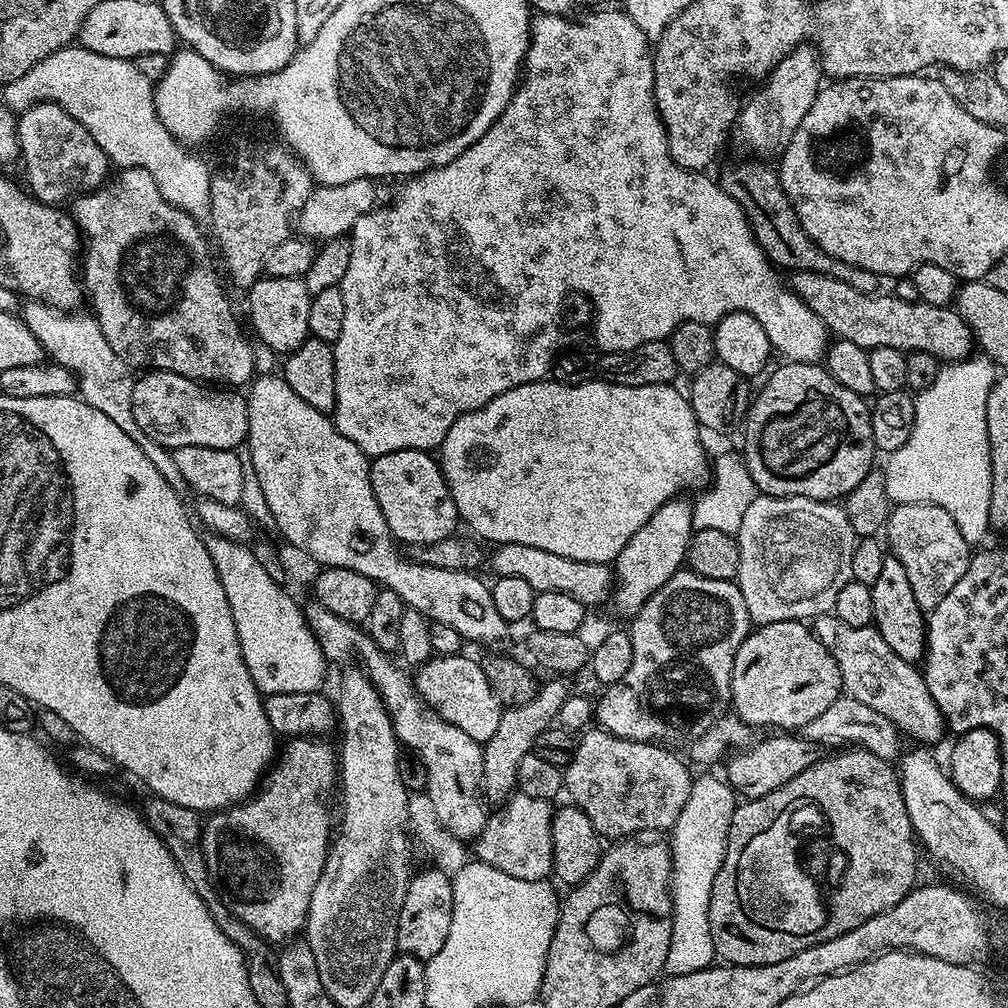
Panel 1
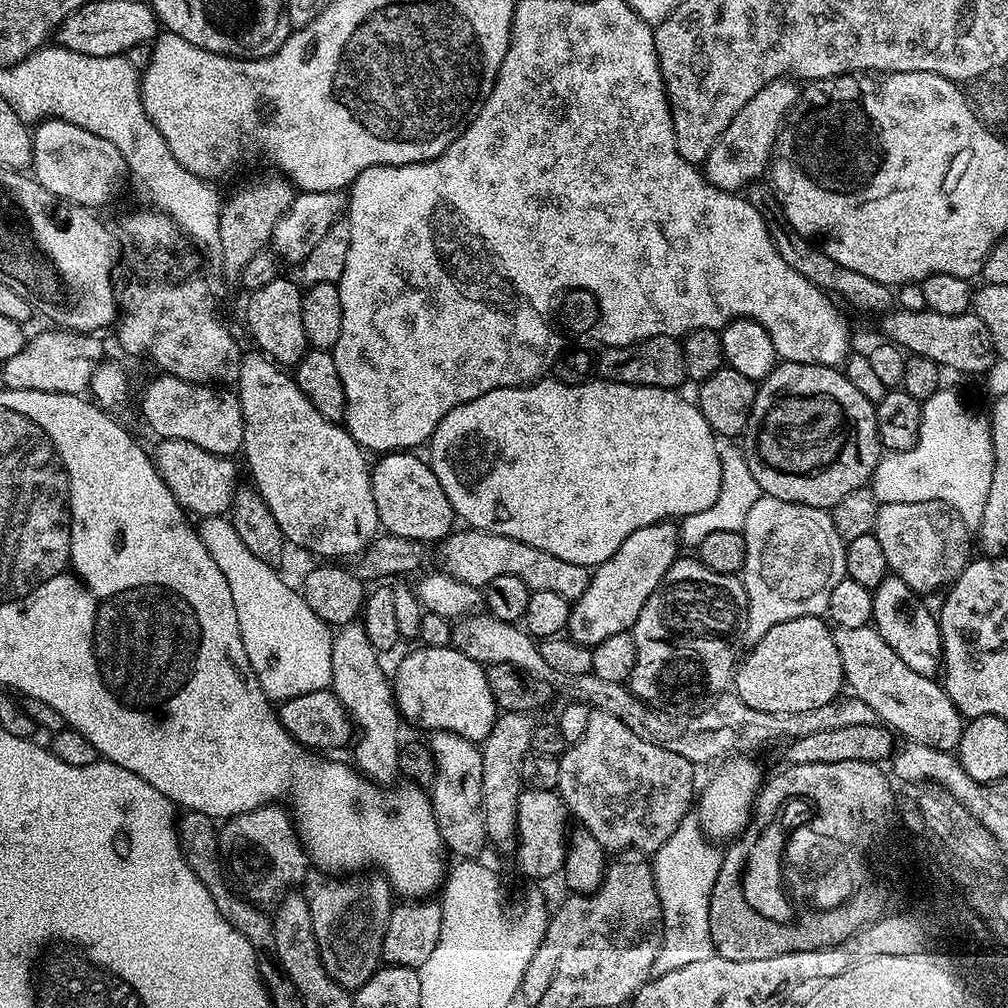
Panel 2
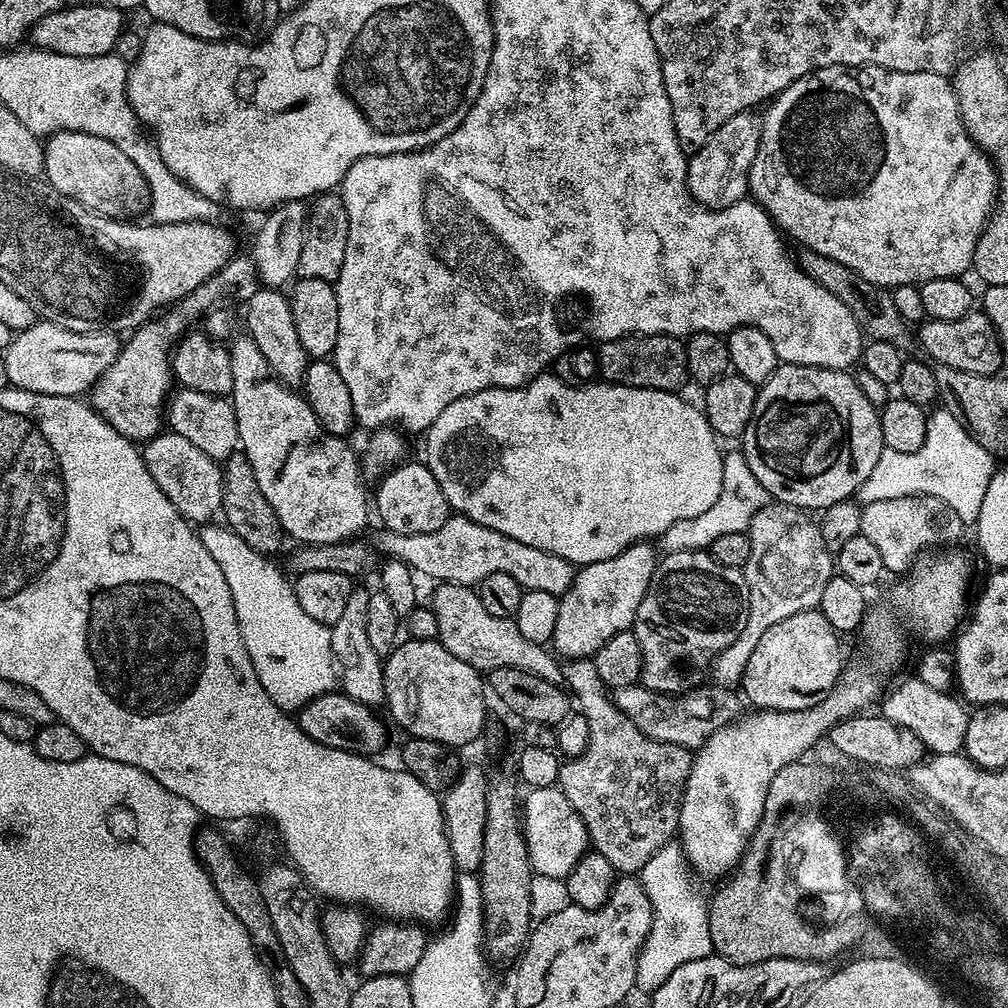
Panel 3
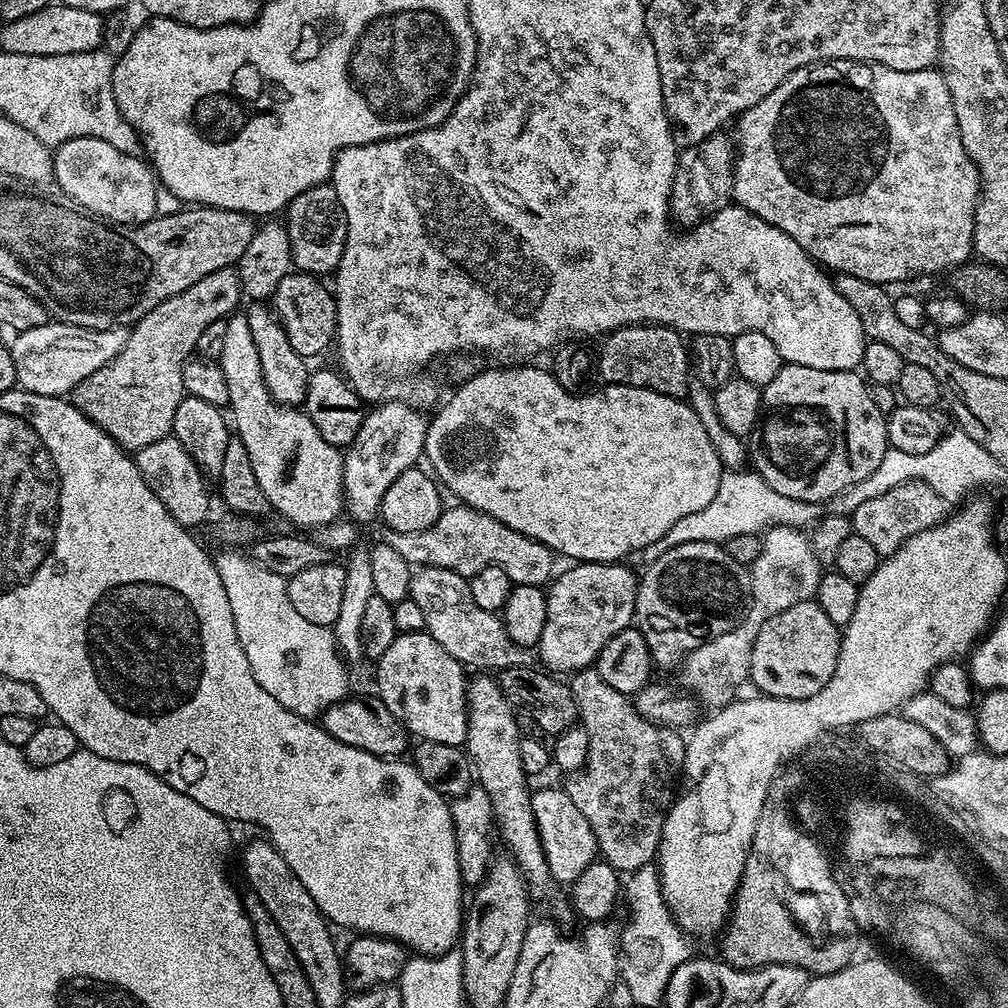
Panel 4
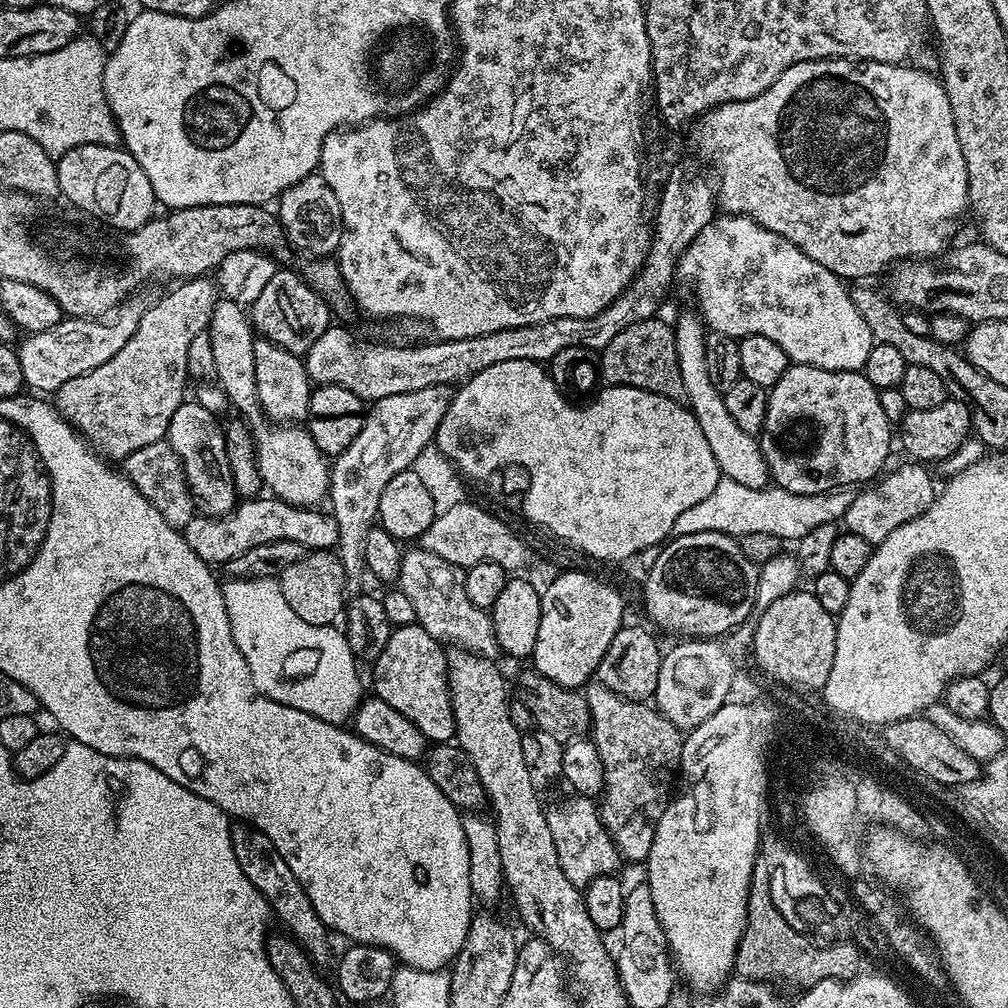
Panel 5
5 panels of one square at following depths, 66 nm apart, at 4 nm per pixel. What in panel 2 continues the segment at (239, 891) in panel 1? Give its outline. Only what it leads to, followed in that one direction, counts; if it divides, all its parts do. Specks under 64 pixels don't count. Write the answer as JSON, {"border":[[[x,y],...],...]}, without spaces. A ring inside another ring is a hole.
{"border":[[[273,802],[225,819],[218,828],[218,855],[231,883],[257,906],[279,901],[304,880],[310,861],[296,834],[289,809]]]}

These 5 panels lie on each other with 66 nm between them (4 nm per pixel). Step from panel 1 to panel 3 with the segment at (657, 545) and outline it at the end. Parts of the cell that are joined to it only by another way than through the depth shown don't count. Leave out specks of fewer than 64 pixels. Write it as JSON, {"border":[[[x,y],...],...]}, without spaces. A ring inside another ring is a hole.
{"border":[[[641,542],[638,544],[631,544],[626,550],[622,550],[622,554],[618,554],[614,558],[606,558],[602,562],[594,562],[593,564],[585,564],[576,573],[576,578],[572,582],[572,586],[567,588],[563,596],[559,597],[560,605],[558,606],[558,622],[554,625],[554,634],[550,641],[550,648],[557,657],[564,660],[577,660],[583,656],[592,658],[595,657],[596,651],[598,651],[604,643],[610,638],[614,638],[614,634],[619,632],[627,632],[635,625],[636,615],[638,614],[638,606],[642,606],[642,598],[646,594],[646,590],[650,586],[652,581],[652,575],[656,572],[656,566],[658,563],[658,552],[655,547],[651,548],[651,543]]]}

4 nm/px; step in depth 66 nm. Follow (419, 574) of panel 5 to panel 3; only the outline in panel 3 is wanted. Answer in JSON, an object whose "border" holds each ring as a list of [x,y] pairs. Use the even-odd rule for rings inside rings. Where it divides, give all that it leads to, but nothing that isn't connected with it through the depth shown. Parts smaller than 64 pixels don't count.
{"border":[[[441,582],[437,583],[435,587],[430,606],[438,618],[438,639],[442,646],[446,646],[446,650],[450,650],[450,654],[454,654],[454,658],[462,658],[462,662],[470,662],[470,666],[474,666],[476,671],[481,674],[493,672],[502,666],[510,666],[518,670],[526,670],[530,674],[542,678],[542,682],[563,685],[564,679],[557,657],[543,644],[526,642],[526,638],[522,638],[522,634],[518,631],[515,619],[494,618],[494,614],[489,614],[486,606],[482,606],[479,595],[471,587]]]}

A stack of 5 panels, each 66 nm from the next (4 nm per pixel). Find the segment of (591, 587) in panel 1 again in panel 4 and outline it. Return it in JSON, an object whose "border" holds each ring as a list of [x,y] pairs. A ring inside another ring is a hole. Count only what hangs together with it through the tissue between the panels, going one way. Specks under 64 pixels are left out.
{"border":[[[454,504],[454,507],[447,507],[440,513],[437,522],[424,530],[407,533],[387,528],[381,533],[381,543],[392,546],[408,564],[417,567],[454,570],[462,577],[471,578],[486,566],[502,566],[513,585],[526,586],[547,585],[554,576],[554,553],[551,548],[526,534],[518,534],[518,530],[510,530],[510,526],[468,505]]]}

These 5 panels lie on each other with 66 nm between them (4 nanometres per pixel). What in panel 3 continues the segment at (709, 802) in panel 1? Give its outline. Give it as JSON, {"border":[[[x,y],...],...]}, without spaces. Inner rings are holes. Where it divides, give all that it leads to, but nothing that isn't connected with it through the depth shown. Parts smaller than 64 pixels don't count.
{"border":[[[679,843],[663,844],[650,862],[640,868],[638,879],[646,890],[646,898],[650,900],[652,925],[636,959],[636,988],[644,994],[651,994],[655,988],[662,986],[662,982],[666,982],[666,978],[670,978],[670,974],[674,974],[674,970],[678,970],[678,966],[711,956],[714,949],[710,942],[706,896],[696,889],[697,881]]]}

